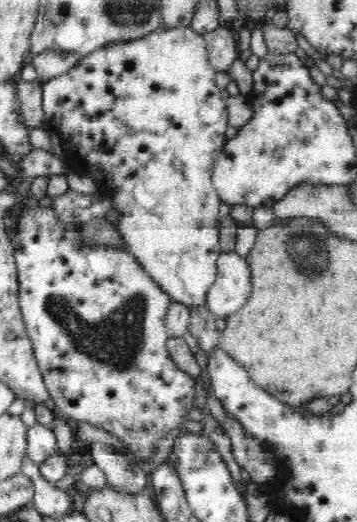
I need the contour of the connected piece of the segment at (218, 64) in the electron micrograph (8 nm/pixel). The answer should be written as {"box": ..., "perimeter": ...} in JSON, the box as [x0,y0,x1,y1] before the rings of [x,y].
{"box":[204,25,238,72],"perimeter":[[[226,25],[204,33],[209,63],[215,71],[227,72],[233,61],[238,57],[238,42],[233,37],[233,31]]]}

